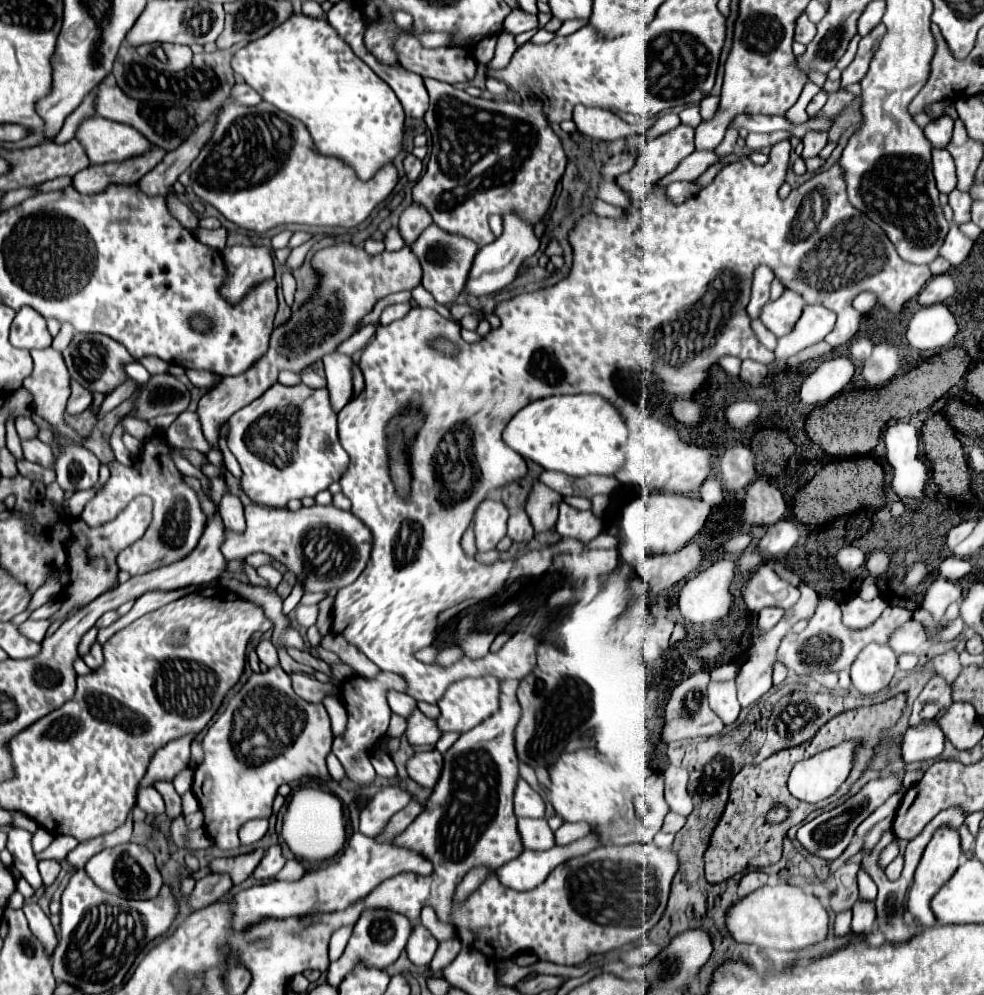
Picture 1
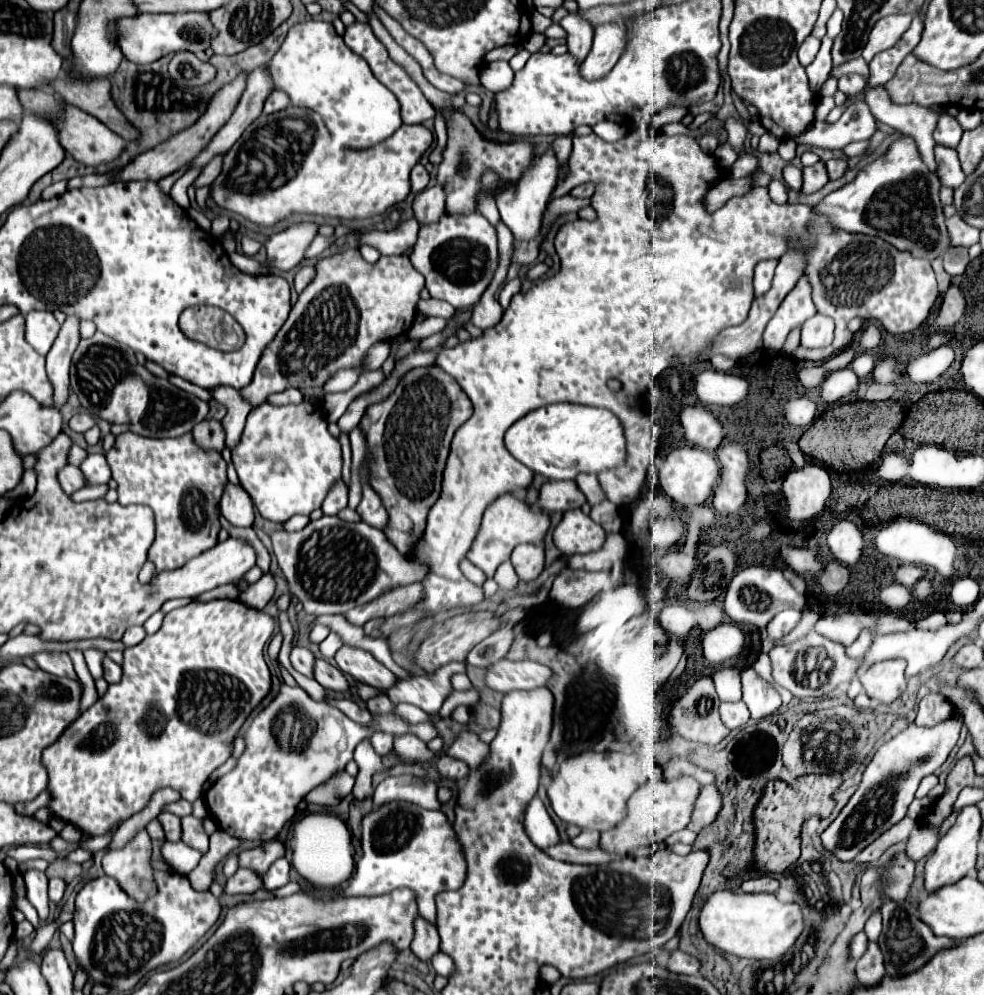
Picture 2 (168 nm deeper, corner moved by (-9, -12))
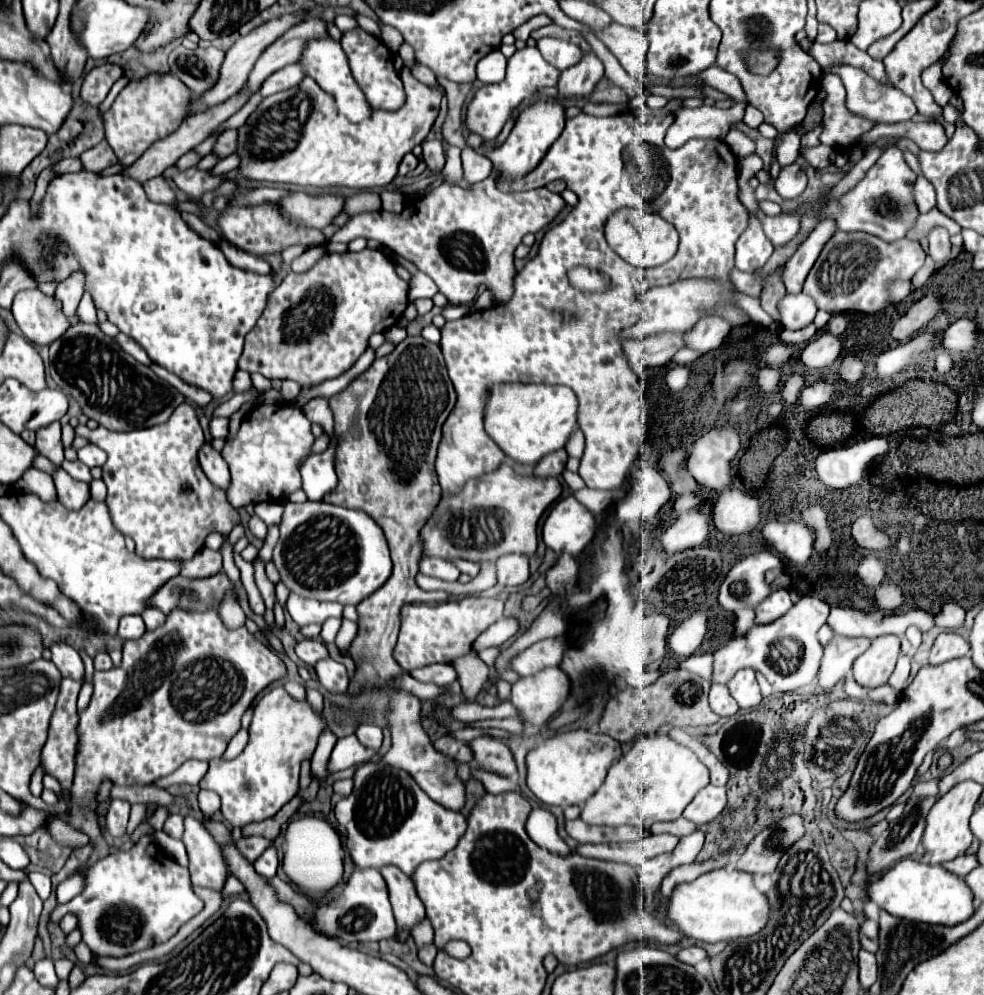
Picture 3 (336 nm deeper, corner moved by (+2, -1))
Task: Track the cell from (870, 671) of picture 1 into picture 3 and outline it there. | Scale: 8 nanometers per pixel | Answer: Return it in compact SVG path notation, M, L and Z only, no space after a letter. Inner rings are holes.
M882 635L872 639L870 647L854 661L854 679L862 687L880 687L888 681L900 655L900 639Z

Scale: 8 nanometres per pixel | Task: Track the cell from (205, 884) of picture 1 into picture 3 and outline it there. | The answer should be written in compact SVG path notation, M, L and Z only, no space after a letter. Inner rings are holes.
M242 837L236 845L238 845L240 853L242 853L248 861L254 863L256 857L260 857L262 851L266 851L266 849L272 845L272 841L270 841L270 839L262 839L262 837Z

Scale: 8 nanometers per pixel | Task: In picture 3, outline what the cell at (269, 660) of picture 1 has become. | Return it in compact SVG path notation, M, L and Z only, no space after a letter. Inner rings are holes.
M302 639L302 641L298 641L296 653L308 665L316 665L320 659L328 657L328 649L326 649L322 639Z

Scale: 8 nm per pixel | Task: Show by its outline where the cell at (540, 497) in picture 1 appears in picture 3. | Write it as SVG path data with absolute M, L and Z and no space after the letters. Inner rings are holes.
M554 451L554 455L546 455L546 459L542 459L542 463L536 465L534 475L536 477L560 477L564 467L566 467L566 451Z

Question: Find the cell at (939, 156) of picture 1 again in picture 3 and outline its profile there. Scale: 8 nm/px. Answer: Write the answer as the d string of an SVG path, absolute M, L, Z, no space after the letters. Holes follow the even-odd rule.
M902 121L902 123L878 123L870 133L866 133L860 143L872 145L882 137L898 139L900 135L912 139L922 151L942 151L948 143L944 127L934 121Z

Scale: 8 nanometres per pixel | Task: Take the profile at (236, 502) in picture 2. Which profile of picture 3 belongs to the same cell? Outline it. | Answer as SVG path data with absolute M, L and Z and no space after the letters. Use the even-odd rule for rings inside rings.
M208 441L204 443L204 447L198 451L198 461L200 461L200 467L204 469L206 477L220 489L228 489L230 485L230 471L228 471L228 465L226 461L222 459L220 451L216 451Z

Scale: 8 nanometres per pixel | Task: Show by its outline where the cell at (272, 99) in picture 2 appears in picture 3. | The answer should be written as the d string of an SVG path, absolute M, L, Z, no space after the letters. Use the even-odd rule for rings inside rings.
M298 63L294 65L286 65L278 71L274 71L274 75L270 75L266 79L266 83L262 83L260 87L260 93L262 97L268 97L272 93L278 93L278 91L284 91L288 87L294 87L298 85L306 75L302 75L302 67L298 67Z

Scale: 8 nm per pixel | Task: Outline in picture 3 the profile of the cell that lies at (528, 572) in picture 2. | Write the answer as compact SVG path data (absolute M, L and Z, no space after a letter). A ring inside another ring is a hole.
M504 555L496 561L496 577L500 585L522 585L528 573L528 557L524 555Z

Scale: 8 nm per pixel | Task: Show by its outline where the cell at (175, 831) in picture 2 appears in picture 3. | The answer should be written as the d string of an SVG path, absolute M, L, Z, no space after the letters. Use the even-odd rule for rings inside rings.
M172 813L166 823L164 823L164 833L174 837L174 839L182 839L182 831L184 831L184 823L182 823L182 815Z

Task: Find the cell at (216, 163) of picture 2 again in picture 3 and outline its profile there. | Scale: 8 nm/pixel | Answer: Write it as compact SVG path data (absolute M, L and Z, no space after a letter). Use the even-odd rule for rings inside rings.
M228 129L224 131L216 145L214 145L214 151L220 155L220 157L226 157L226 155L232 155L234 153L234 147L236 147L236 141L238 141L238 131L236 129Z

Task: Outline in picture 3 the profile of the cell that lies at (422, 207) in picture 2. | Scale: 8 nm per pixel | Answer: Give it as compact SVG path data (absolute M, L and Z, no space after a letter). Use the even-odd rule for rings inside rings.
M438 139L424 141L424 143L422 143L422 149L424 149L424 161L426 161L428 169L432 169L432 171L442 171L442 167L444 167L442 141L438 141Z

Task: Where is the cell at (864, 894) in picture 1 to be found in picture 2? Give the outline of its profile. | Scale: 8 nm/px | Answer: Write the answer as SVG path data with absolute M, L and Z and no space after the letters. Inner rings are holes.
M875 910L875 914L865 924L865 934L869 940L877 940L881 934L881 910Z

